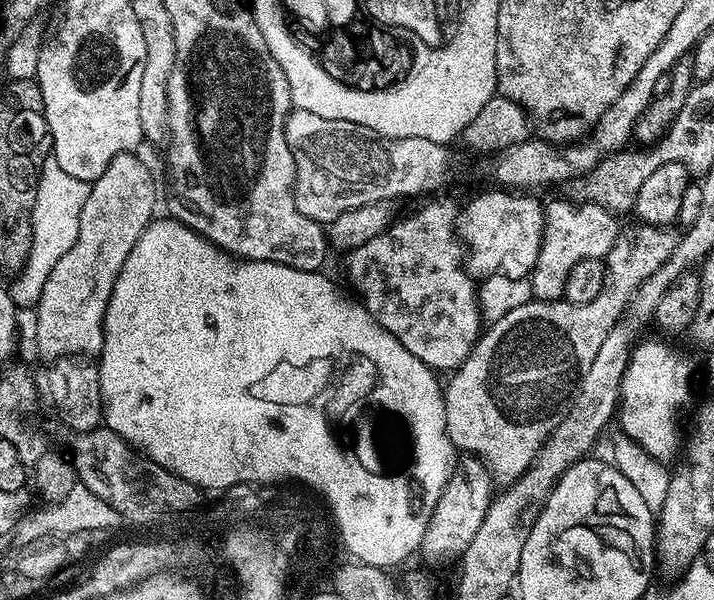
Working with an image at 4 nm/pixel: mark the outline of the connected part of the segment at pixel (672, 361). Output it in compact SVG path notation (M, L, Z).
M660 340L637 343L620 382L619 431L642 446L642 450L646 450L646 454L656 460L675 461L682 448L680 411L687 406L691 396L692 364L678 349L671 348Z

